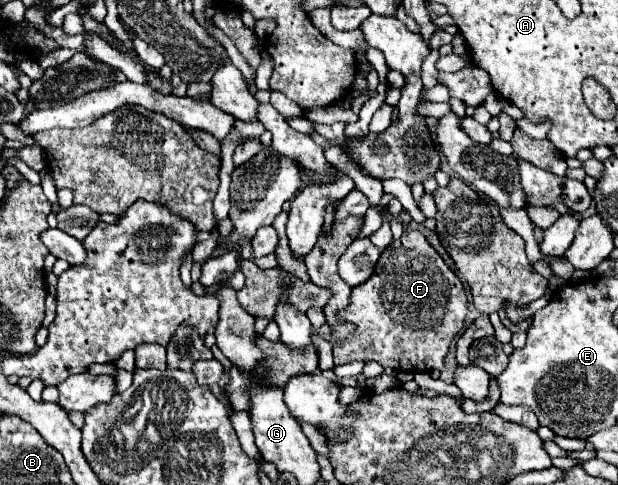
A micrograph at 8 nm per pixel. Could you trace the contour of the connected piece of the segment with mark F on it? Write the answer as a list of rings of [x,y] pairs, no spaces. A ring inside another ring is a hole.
[[[404,231],[400,241],[392,241],[382,251],[378,265],[368,281],[352,289],[348,307],[340,313],[346,321],[356,323],[356,335],[334,347],[334,365],[350,361],[376,361],[394,371],[442,371],[452,339],[462,333],[468,313],[466,289],[460,277],[444,263],[444,259],[428,245],[420,231]]]

